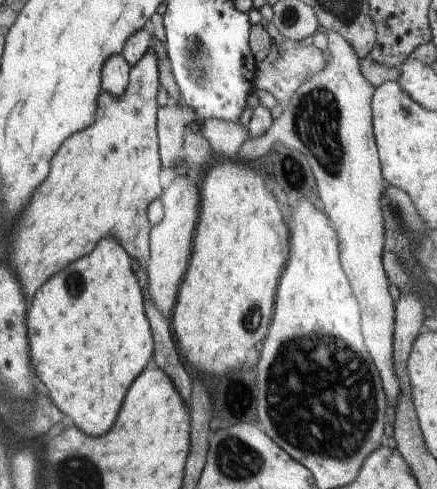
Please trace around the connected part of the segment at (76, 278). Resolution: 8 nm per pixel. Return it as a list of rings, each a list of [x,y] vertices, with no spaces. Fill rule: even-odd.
[[[105,237],[95,246],[93,252],[79,260],[68,264],[59,274],[55,273],[49,280],[43,283],[37,290],[33,300],[27,306],[26,325],[28,332],[28,345],[30,361],[36,378],[43,392],[53,401],[53,404],[71,420],[70,425],[81,430],[88,436],[103,436],[109,432],[109,428],[115,424],[118,412],[123,404],[125,395],[133,384],[133,381],[147,368],[149,360],[153,358],[154,340],[148,318],[144,311],[144,294],[138,283],[138,274],[131,269],[131,257],[125,249],[112,237]]]

